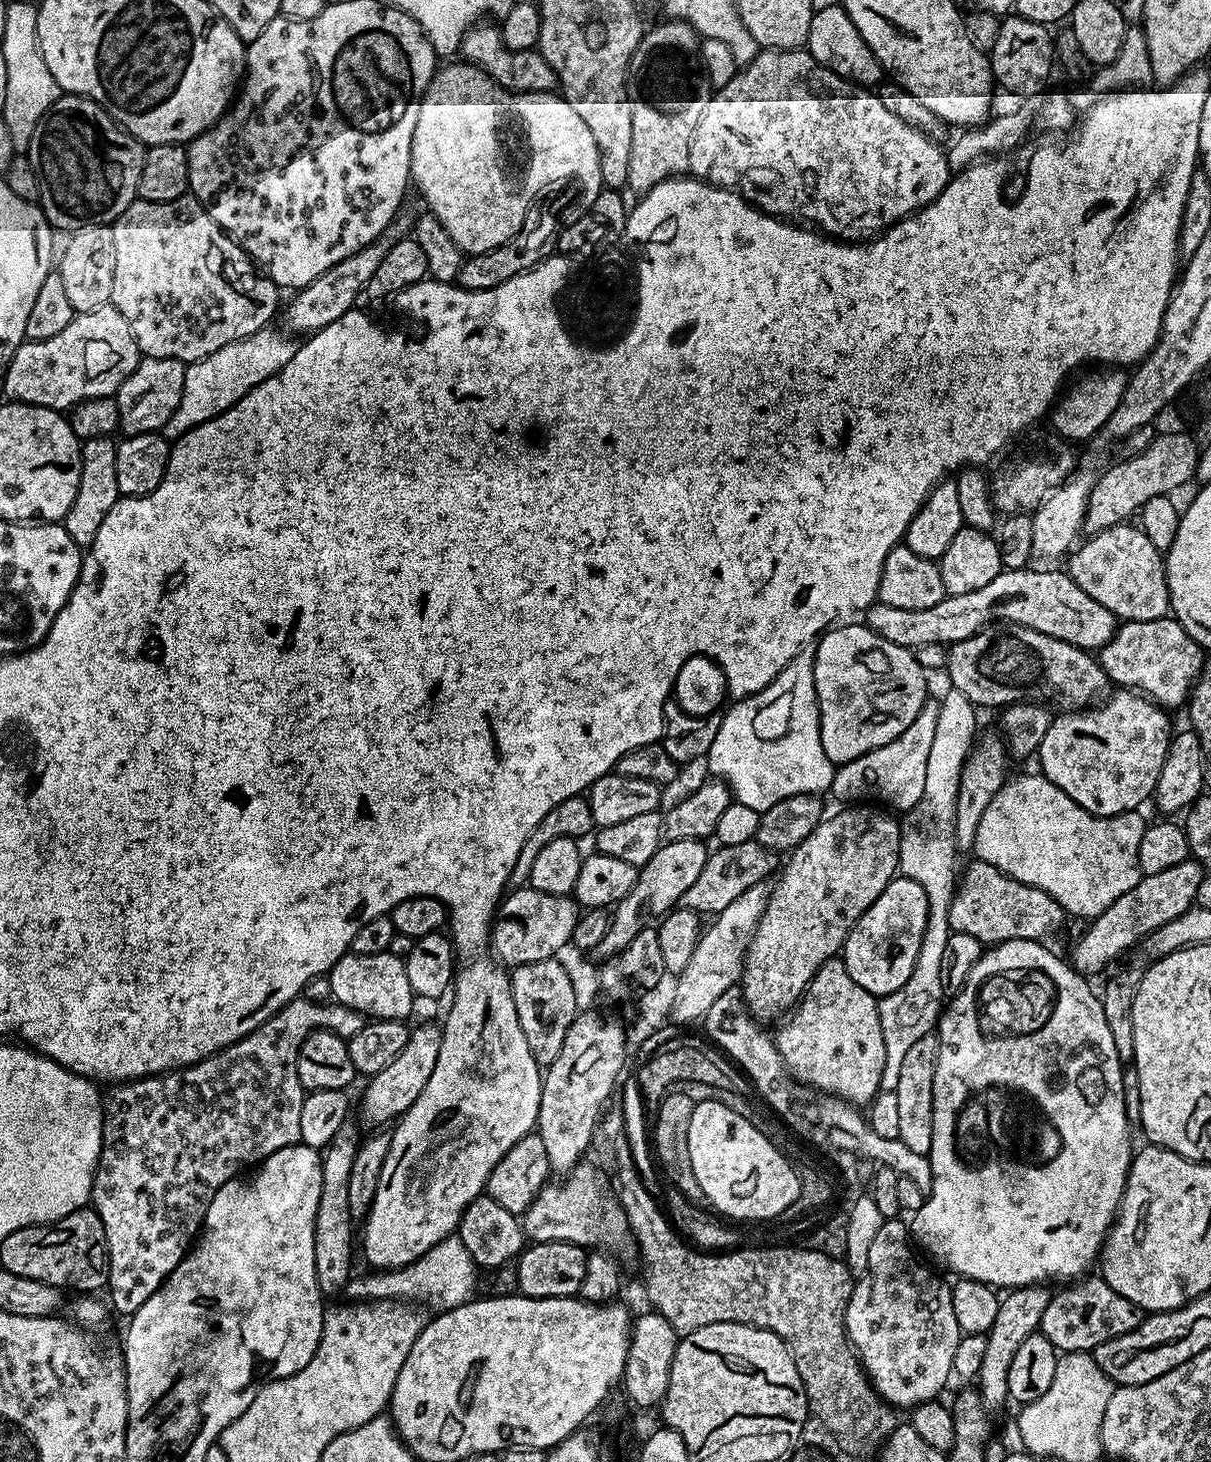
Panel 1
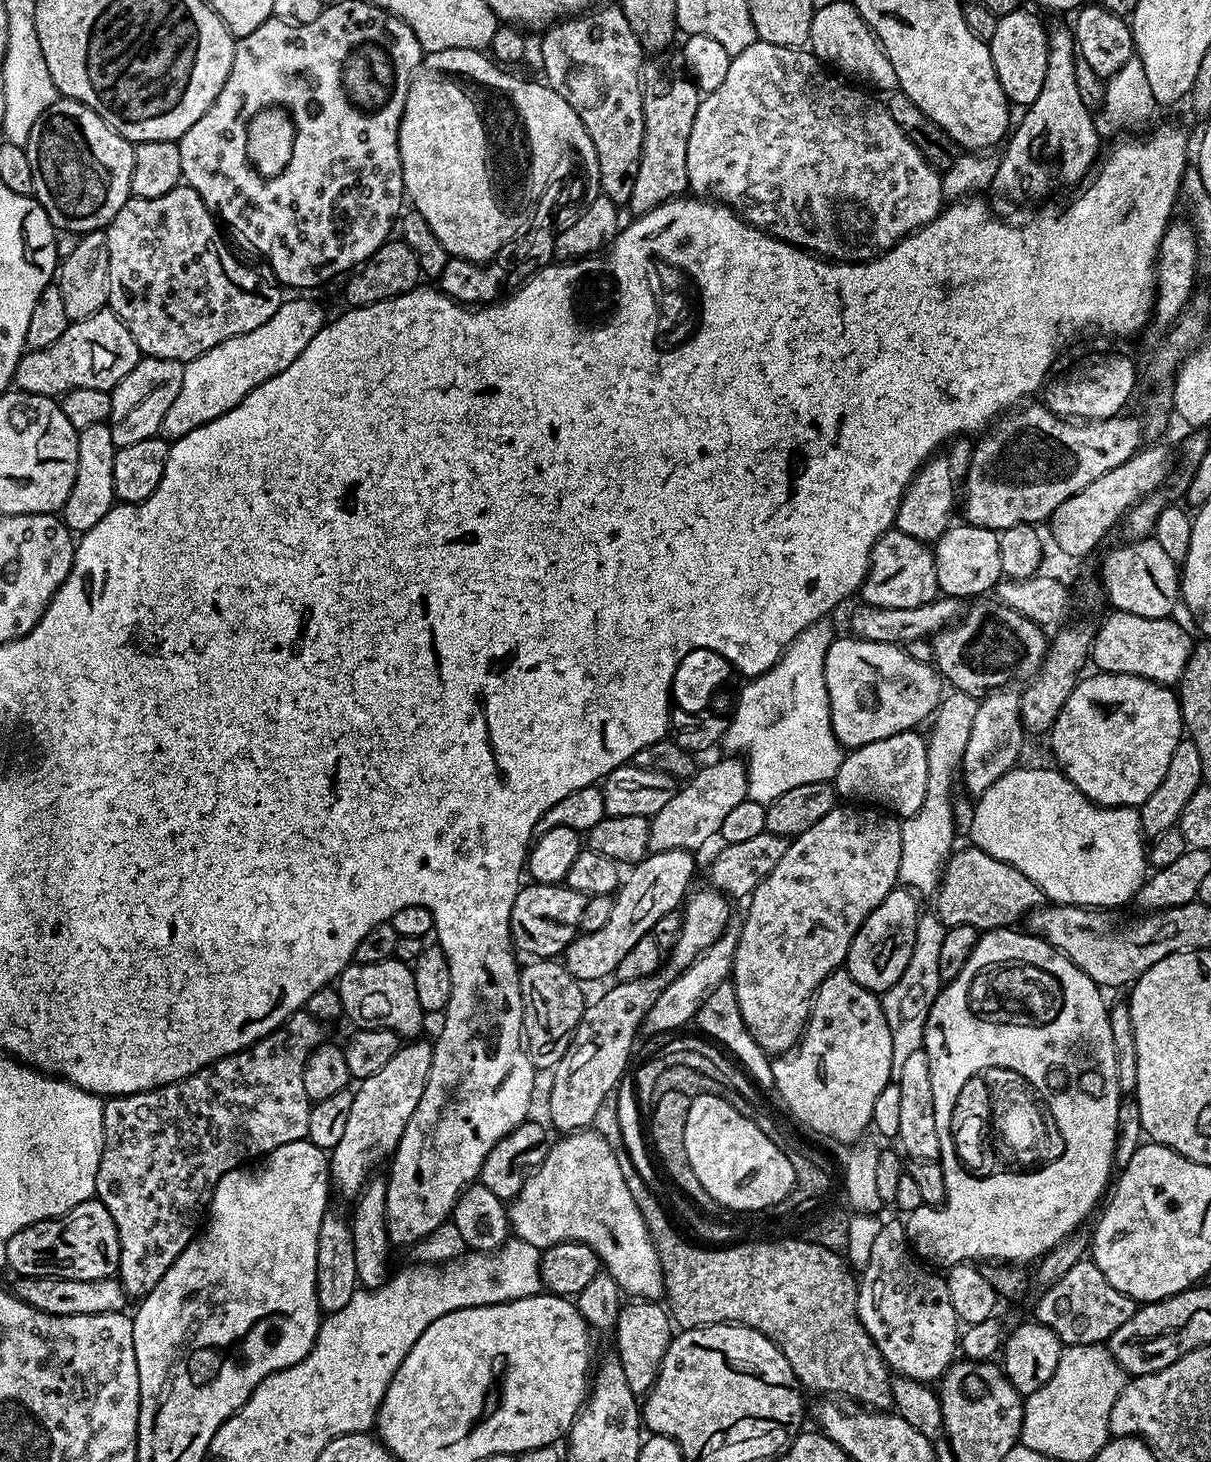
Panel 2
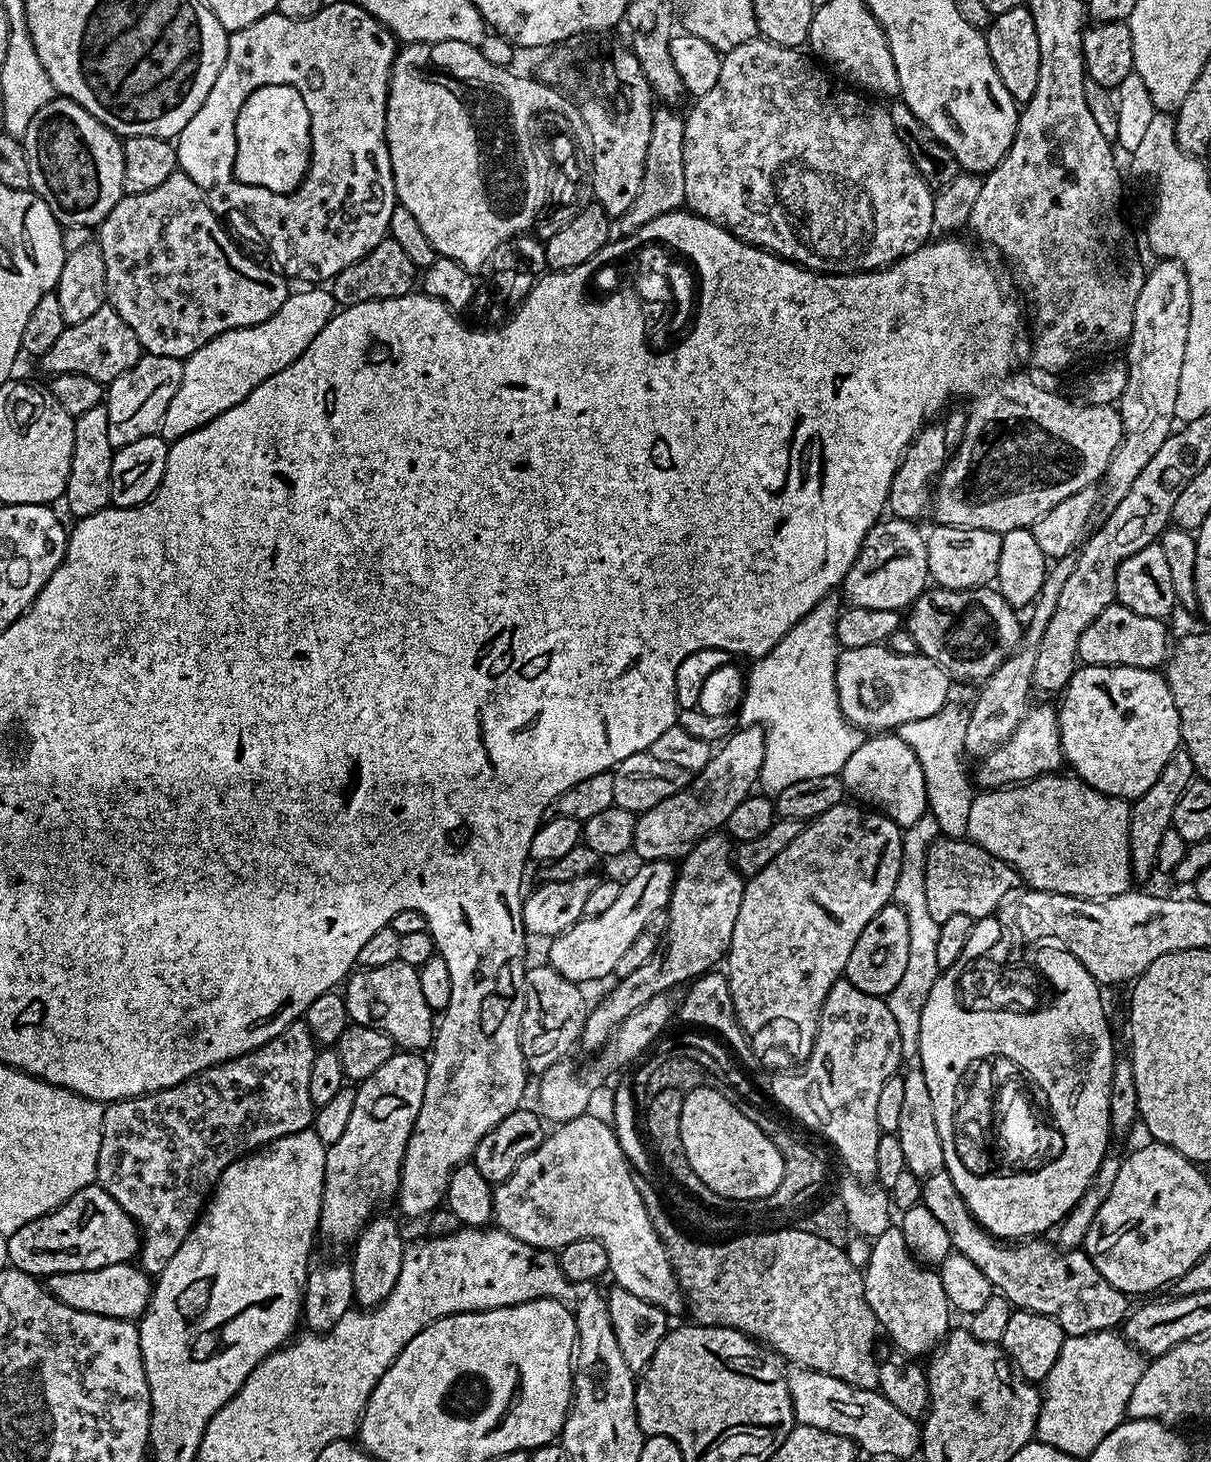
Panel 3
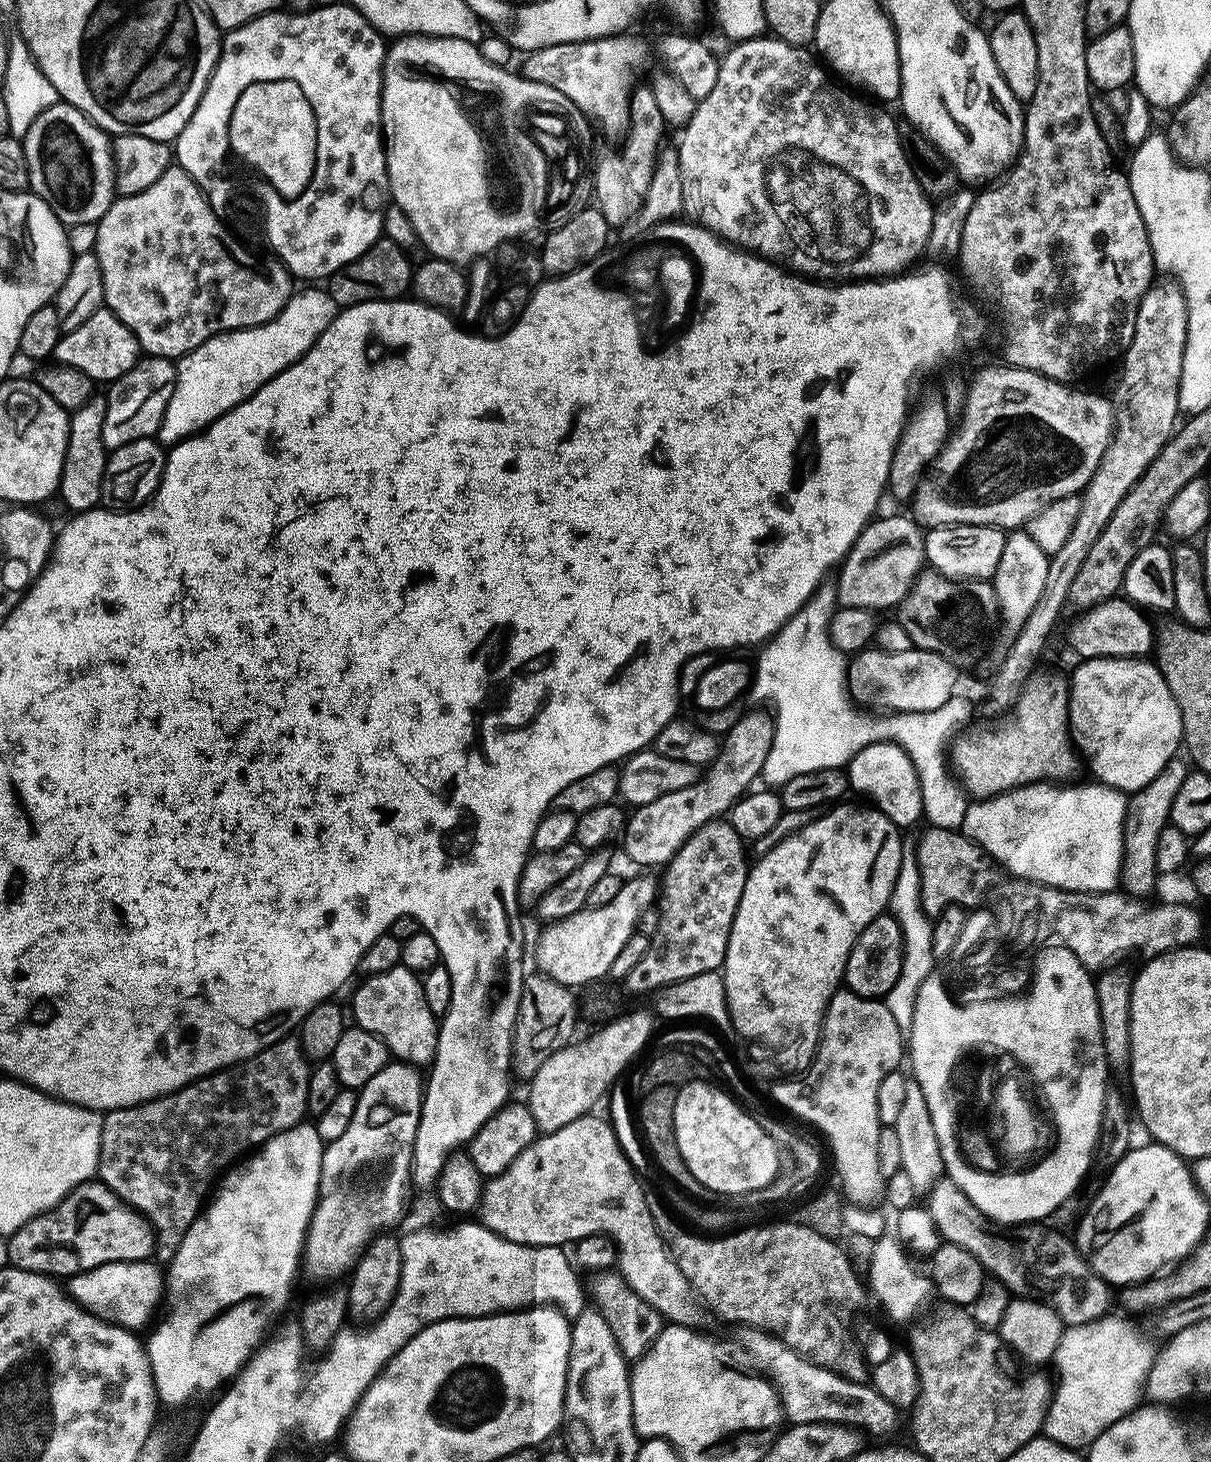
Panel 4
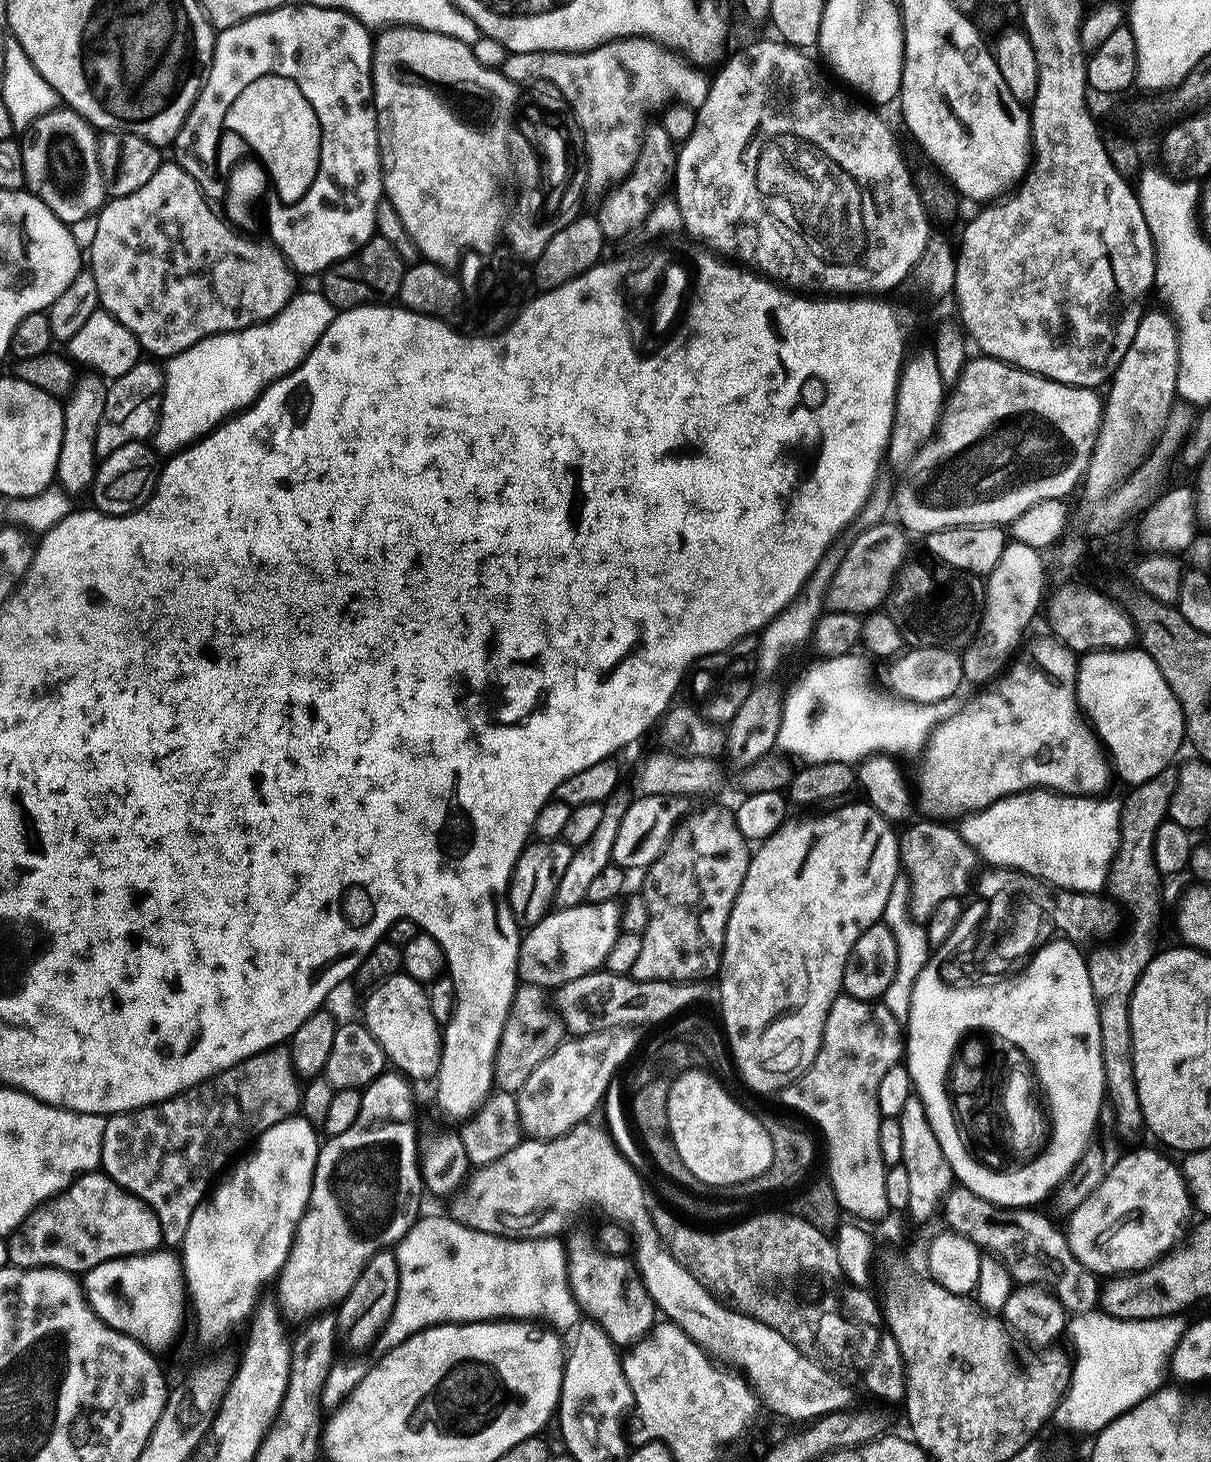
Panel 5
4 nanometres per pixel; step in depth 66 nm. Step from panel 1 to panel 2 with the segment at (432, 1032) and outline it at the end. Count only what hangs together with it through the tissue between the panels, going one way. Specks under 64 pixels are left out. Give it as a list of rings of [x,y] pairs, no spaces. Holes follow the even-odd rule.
[[[424,1038],[413,1039],[401,1046],[378,1074],[370,1074],[370,1078],[359,1081],[354,1106],[350,1106],[350,1118],[346,1122],[346,1134],[342,1134],[342,1142],[330,1152],[333,1161],[341,1160],[348,1167],[331,1173],[330,1184],[335,1191],[337,1188],[349,1198],[359,1196],[365,1181],[373,1175],[372,1167],[383,1160],[385,1163],[396,1151],[396,1141],[422,1098],[432,1065],[432,1049],[433,1045],[429,1041],[427,1044]]]

